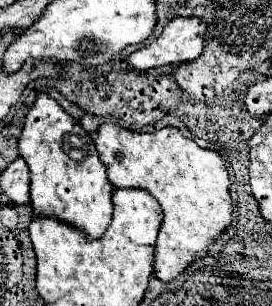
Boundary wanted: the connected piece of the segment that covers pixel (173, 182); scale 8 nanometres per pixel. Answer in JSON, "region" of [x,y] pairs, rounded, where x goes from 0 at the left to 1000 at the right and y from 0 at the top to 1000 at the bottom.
{"region":[[[408,399],[379,405],[357,431],[349,477],[371,529],[393,542],[393,582],[423,614],[526,614],[563,634],[607,686],[607,739],[577,778],[570,902],[592,922],[636,922],[710,850],[761,837],[761,810],[849,739],[849,641],[842,641],[842,562],[820,516],[790,490],[732,484],[702,451],[680,451],[651,418],[592,418],[563,438],[482,431]]]}

